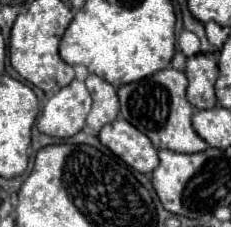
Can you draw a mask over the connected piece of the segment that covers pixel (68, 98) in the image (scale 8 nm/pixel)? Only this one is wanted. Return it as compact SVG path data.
M73 79L59 93L51 95L37 121L37 129L51 137L73 137L85 125L91 111L91 95L83 81Z

